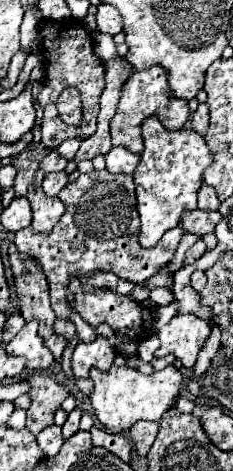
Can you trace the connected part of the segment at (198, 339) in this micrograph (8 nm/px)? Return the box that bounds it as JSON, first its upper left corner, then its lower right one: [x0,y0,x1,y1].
[155,313,211,367]

